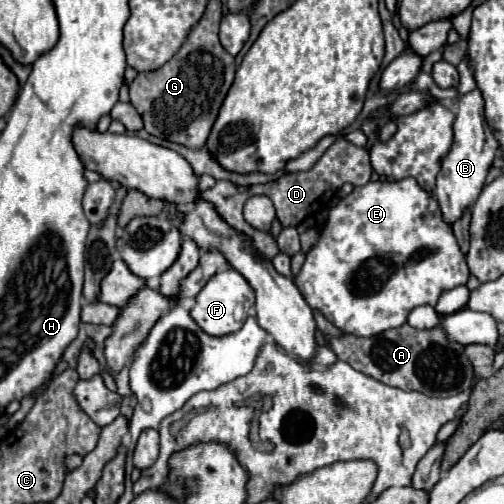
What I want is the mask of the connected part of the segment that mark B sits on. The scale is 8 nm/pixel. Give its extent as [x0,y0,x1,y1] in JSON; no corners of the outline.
[434,89,498,225]

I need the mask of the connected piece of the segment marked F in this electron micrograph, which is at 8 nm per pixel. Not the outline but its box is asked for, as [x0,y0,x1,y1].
[192,269,254,337]

